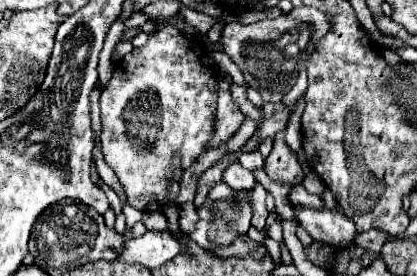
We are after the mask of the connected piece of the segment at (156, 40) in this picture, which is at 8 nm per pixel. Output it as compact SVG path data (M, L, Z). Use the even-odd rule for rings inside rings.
M177 26L157 30L145 46L131 50L117 64L109 86L101 92L101 152L103 160L117 174L125 188L125 202L141 212L161 210L175 202L179 194L181 174L203 152L207 140L213 136L217 112L217 76L211 56L203 42L185 36Z

